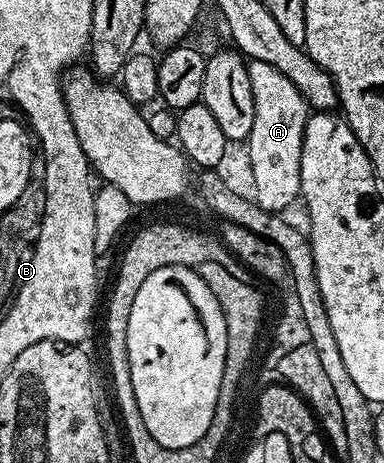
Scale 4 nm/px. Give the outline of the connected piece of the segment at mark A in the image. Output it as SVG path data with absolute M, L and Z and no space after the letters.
M250 60L247 62L249 72L249 88L253 88L253 128L247 138L245 149L249 168L253 172L253 185L256 186L255 203L266 210L283 212L287 205L293 204L300 197L301 184L301 144L305 124L309 117L309 107L300 92L273 64L265 64L265 60Z

